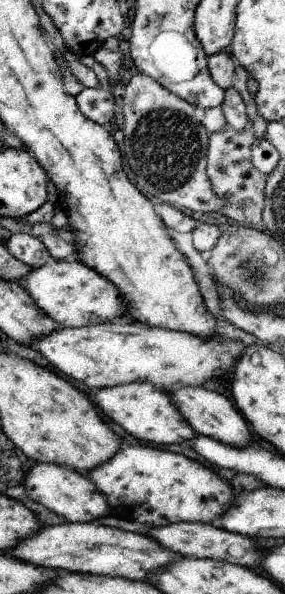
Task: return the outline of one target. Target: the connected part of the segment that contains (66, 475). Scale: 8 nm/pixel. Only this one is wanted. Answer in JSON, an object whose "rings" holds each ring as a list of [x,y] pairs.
{"rings":[[[37,463],[26,474],[23,485],[27,496],[38,501],[53,513],[63,516],[65,521],[69,523],[96,522],[101,517],[114,515],[107,497],[98,489],[95,481],[91,480],[85,473],[72,470],[67,466]]]}

